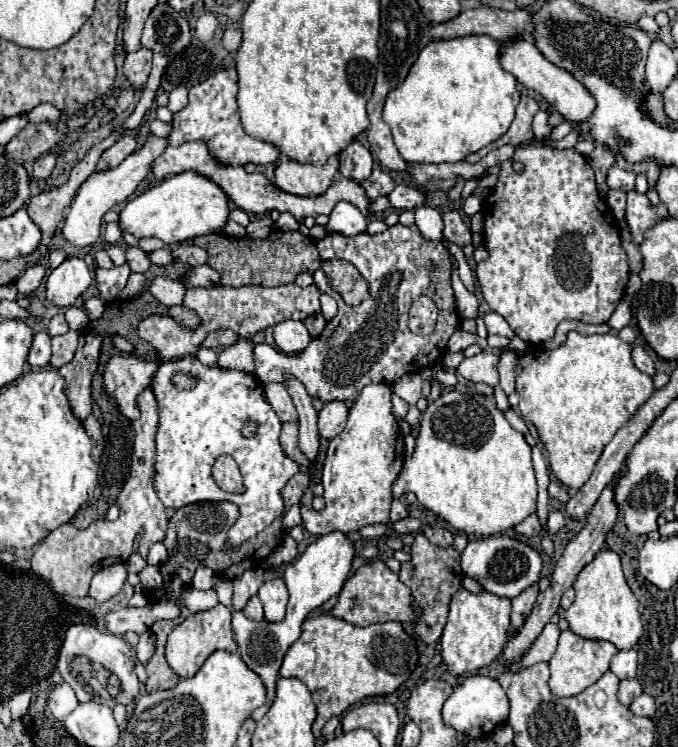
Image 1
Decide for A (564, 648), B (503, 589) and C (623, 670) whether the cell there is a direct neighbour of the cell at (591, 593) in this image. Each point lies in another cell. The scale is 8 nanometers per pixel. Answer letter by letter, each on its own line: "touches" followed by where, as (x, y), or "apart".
A: touches (593, 639)
B: apart
C: touches (626, 649)

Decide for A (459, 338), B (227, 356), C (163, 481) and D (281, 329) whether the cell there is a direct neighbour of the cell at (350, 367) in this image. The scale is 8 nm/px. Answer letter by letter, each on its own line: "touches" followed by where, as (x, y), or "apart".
A: touches (449, 338)
B: touches (253, 359)
C: touches (258, 379)
D: touches (292, 354)

